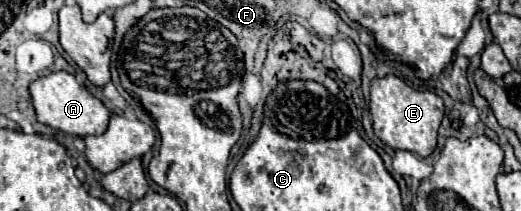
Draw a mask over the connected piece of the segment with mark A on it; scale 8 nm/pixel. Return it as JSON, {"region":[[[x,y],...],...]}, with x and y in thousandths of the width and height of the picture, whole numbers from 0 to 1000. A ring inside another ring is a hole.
{"region":[[[100,341],[92,360],[69,370],[58,398],[58,455],[69,512],[73,578],[92,588],[107,616],[142,645],[173,645],[173,635],[200,635],[207,607],[211,569],[207,512],[188,464],[180,464],[161,408],[154,408],[131,341]]]}

